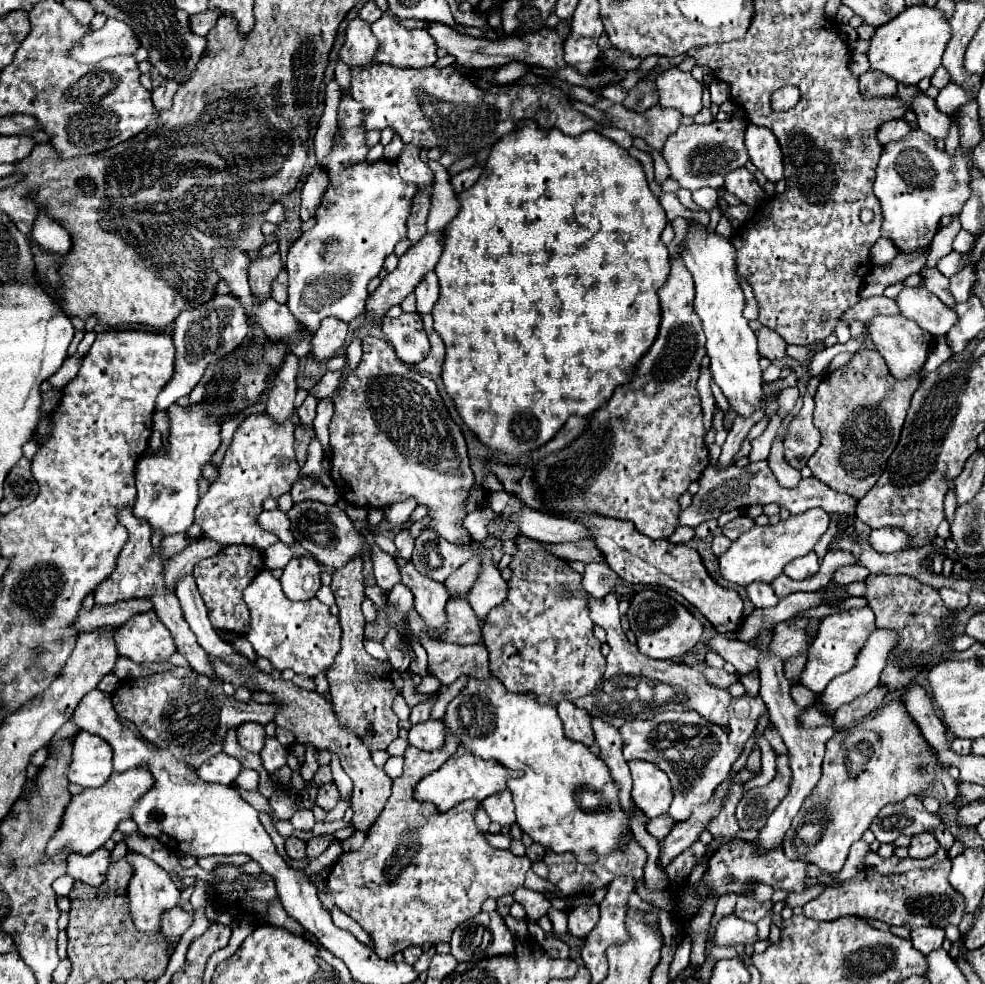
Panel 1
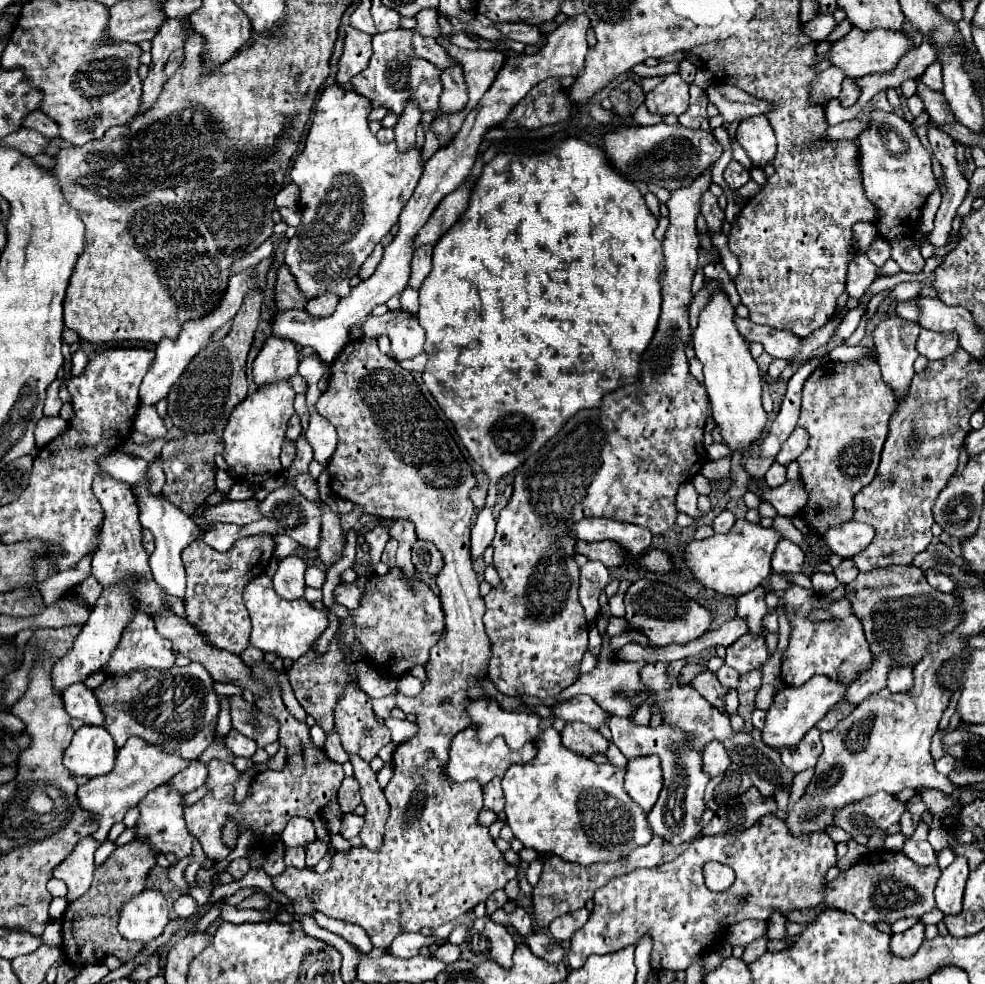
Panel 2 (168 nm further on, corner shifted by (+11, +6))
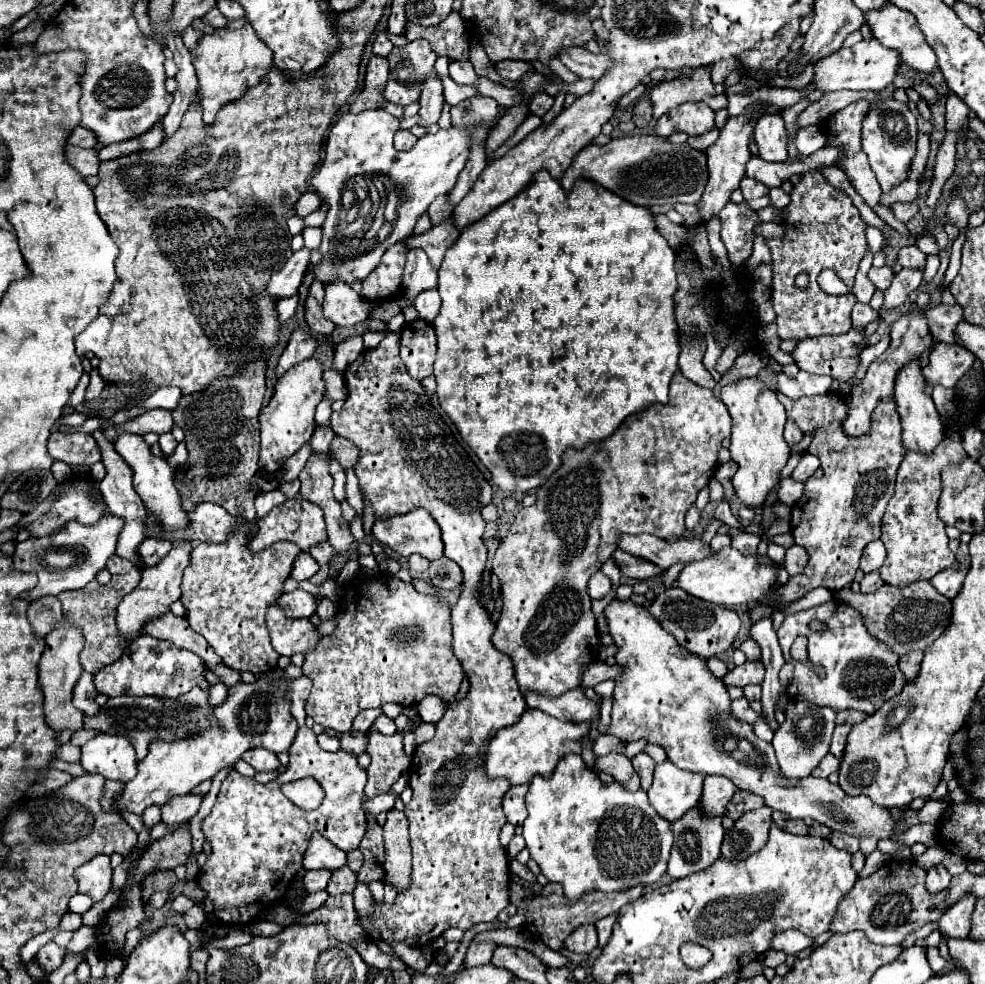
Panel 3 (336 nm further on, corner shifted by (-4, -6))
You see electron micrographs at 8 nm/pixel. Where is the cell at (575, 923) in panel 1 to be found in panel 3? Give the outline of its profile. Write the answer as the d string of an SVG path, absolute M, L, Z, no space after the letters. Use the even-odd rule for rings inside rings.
M593 924L579 926L563 944L567 950L575 954L589 954L597 948L597 930Z

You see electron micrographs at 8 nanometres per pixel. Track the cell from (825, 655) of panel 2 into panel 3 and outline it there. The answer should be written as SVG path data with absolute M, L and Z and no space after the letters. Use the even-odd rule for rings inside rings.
M831 600L811 610L803 610L787 616L781 628L777 630L777 637L781 650L785 654L785 660L787 662L791 660L795 666L793 682L787 688L787 694L791 700L807 700L817 706L829 706L835 712L851 708L871 716L889 698L897 696L905 686L903 672L899 670L899 656L891 652L891 648L885 642L879 642L877 638L873 638L867 632L861 614L855 608L847 606L845 602ZM813 620L823 622L825 630L819 630L819 632L811 630L809 624ZM799 634L809 638L809 644L807 644L809 664L797 662L789 654L791 644Z

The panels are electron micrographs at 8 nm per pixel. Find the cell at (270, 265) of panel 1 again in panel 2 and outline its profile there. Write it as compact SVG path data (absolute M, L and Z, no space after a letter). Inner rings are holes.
M252 286L246 294L240 310L234 316L230 332L214 346L204 348L184 370L180 380L168 394L168 414L172 422L182 428L184 438L168 440L162 448L162 468L166 484L162 496L166 496L184 514L192 514L206 498L216 490L214 482L214 456L222 454L222 432L230 418L230 412L248 396L246 356L254 338L254 330L260 320L262 290Z

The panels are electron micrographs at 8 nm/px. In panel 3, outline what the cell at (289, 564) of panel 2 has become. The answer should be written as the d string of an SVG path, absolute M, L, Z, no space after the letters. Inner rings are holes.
M301 588L281 594L277 606L283 608L283 612L287 612L287 618L309 618L317 610L315 598Z

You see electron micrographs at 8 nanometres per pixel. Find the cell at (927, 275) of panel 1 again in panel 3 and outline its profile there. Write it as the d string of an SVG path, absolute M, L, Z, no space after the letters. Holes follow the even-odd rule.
M905 246L897 254L897 262L903 268L919 268L925 266L925 254L917 246Z

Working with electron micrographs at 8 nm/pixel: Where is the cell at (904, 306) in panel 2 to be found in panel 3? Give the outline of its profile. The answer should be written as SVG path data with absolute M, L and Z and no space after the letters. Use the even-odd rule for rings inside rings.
M939 304L931 310L927 310L925 316L929 320L931 334L939 342L947 342L947 344L955 342L953 330L963 320L963 308L959 304Z

